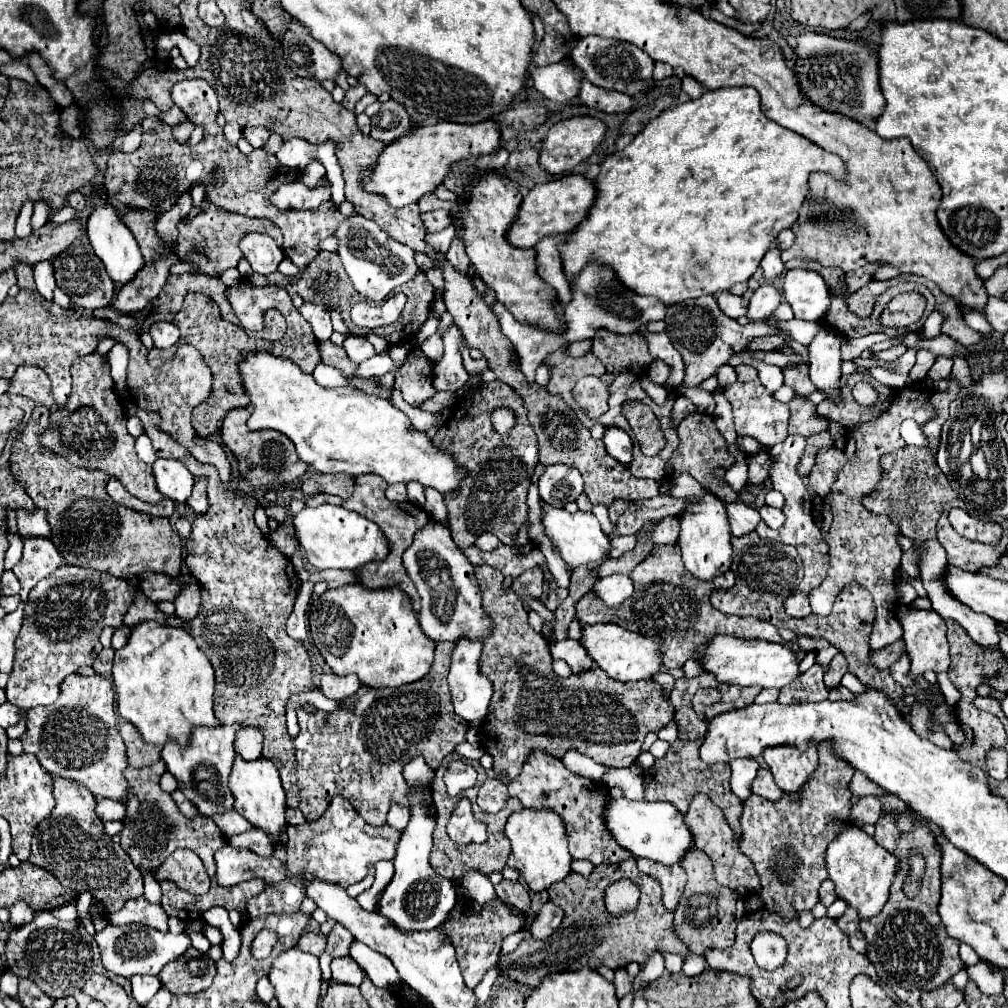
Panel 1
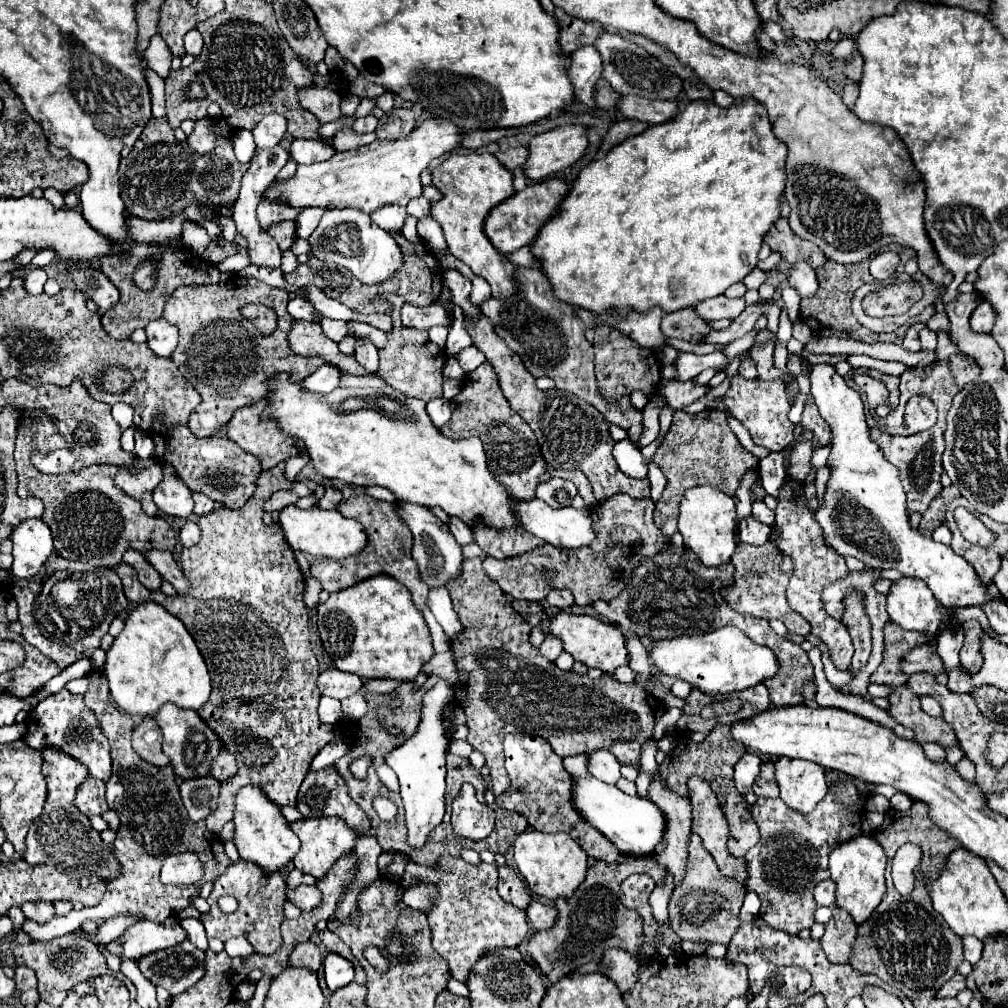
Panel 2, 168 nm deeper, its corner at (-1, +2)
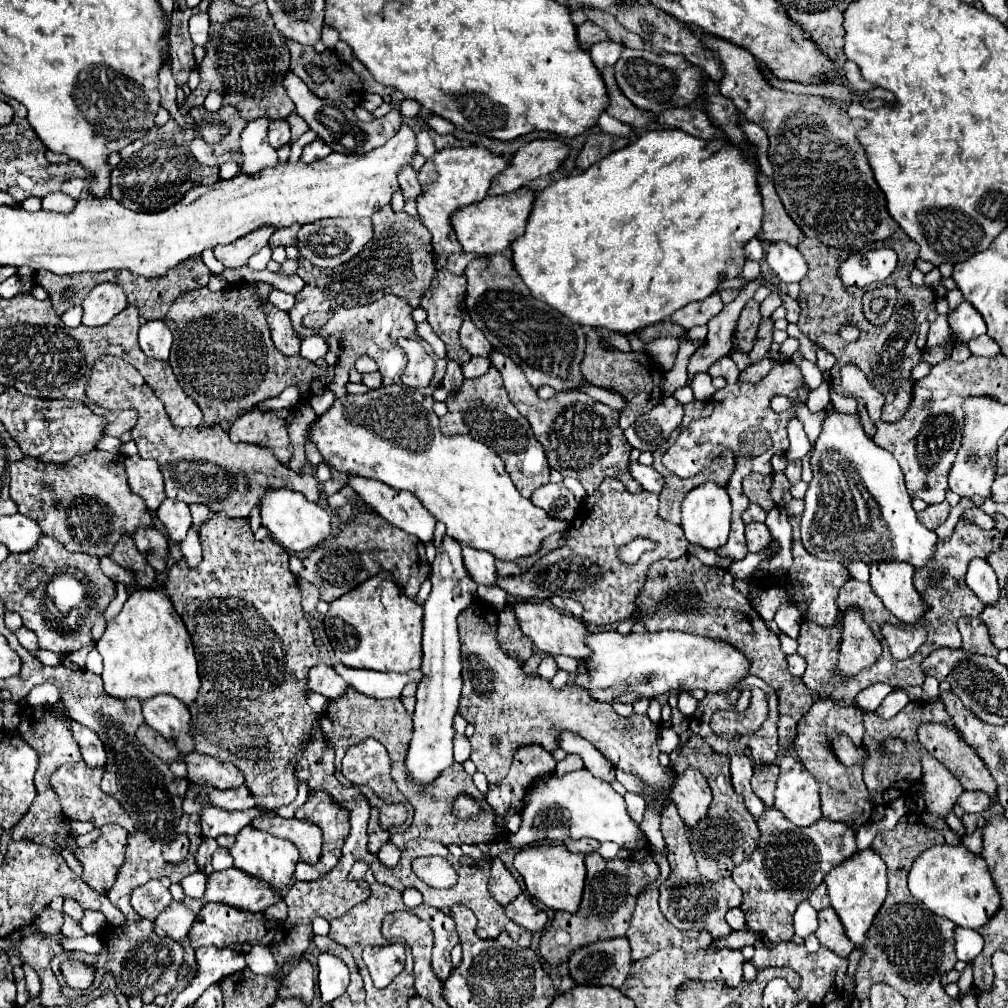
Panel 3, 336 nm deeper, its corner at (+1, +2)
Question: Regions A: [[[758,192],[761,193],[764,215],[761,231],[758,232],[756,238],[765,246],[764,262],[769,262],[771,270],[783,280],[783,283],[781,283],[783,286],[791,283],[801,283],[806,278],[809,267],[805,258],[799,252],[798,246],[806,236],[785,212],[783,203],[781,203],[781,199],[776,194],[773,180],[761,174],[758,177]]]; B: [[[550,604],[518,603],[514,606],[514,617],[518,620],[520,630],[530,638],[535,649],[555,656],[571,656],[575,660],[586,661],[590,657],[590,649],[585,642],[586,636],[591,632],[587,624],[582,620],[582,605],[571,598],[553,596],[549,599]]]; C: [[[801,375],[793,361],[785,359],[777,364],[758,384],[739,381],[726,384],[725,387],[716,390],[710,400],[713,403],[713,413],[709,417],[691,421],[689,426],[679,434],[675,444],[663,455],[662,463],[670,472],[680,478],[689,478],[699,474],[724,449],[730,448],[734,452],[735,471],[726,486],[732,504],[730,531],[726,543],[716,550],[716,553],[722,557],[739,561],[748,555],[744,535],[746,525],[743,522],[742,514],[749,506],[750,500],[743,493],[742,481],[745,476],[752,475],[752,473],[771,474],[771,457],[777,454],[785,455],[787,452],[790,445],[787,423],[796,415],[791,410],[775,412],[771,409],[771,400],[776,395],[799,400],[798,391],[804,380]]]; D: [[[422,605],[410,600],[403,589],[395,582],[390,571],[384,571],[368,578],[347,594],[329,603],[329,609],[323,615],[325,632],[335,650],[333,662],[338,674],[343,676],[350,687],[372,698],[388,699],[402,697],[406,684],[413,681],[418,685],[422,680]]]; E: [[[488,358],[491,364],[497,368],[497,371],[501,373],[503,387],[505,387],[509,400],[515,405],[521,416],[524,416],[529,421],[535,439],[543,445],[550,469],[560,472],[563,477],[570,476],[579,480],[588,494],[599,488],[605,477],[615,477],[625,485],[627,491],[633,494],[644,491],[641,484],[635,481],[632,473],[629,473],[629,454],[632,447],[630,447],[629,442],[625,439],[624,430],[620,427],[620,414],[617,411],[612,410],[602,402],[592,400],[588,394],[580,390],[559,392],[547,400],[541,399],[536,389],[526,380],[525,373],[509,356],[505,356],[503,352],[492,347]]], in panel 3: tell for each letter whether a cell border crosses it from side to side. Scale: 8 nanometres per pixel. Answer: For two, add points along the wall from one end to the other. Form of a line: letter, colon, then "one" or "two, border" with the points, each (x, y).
A: two, border (765, 246), (770, 243), (783, 241), (797, 247)
B: two, border (549, 604), (567, 613), (581, 617)
C: one
D: two, border (335, 661), (337, 660), (353, 668), (382, 672), (419, 670)
E: one

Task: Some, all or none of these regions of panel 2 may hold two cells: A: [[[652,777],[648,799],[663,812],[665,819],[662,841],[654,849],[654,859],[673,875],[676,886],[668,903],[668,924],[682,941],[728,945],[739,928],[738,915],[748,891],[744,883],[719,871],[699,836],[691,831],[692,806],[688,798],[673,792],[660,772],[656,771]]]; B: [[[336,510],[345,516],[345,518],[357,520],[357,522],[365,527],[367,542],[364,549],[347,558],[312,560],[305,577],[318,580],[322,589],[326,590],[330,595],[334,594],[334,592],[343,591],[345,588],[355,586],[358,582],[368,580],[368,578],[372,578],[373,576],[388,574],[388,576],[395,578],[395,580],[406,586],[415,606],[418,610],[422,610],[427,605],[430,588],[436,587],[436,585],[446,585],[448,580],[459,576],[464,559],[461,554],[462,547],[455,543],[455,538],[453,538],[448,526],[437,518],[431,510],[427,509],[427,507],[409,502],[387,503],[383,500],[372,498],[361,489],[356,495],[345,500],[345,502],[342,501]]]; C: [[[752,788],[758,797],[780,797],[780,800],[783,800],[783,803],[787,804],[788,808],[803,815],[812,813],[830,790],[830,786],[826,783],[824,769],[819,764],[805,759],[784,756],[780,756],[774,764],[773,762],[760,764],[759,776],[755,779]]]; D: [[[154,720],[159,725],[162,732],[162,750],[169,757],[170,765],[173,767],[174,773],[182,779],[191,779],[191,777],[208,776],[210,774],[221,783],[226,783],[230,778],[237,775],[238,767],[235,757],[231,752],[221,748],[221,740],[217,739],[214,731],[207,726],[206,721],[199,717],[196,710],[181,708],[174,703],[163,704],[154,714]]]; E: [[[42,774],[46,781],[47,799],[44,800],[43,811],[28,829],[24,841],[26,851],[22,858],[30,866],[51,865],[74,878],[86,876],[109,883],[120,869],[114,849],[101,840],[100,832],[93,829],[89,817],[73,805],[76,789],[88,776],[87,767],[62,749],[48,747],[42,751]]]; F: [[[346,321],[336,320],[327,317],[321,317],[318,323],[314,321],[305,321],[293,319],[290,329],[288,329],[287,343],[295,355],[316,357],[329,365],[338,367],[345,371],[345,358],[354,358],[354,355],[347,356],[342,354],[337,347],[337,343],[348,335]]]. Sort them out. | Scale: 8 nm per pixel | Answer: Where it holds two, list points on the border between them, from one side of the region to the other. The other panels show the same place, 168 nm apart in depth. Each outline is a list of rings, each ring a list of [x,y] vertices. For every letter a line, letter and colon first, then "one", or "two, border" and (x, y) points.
A: two, border (691, 831), (687, 841), (685, 870), (682, 879), (676, 886)
B: two, border (395, 504), (398, 517), (412, 536), (412, 558), (418, 565), (422, 580), (429, 588)
C: two, border (774, 764), (774, 776), (780, 796)
D: two, border (222, 749), (210, 762), (210, 766), (207, 769), (209, 773)
E: one
F: two, border (319, 322), (322, 331), (336, 343)

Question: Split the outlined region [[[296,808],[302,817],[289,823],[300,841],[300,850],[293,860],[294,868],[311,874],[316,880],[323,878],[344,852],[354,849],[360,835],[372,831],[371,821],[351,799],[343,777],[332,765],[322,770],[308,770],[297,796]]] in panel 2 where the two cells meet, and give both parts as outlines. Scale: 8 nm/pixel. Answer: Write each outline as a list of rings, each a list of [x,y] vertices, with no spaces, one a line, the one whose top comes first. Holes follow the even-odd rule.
[[[328,766],[322,770],[309,769],[301,784],[296,808],[304,818],[336,817],[340,818],[344,825],[351,828],[359,836],[372,831],[372,824],[365,812],[354,802],[348,794],[348,789],[334,766]]]
[[[301,817],[300,820],[290,822],[289,827],[300,841],[300,850],[293,860],[294,868],[305,874],[311,874],[316,880],[323,878],[344,852],[354,849],[356,839],[359,837],[355,831],[352,831],[351,828],[344,825],[340,818],[336,817]]]

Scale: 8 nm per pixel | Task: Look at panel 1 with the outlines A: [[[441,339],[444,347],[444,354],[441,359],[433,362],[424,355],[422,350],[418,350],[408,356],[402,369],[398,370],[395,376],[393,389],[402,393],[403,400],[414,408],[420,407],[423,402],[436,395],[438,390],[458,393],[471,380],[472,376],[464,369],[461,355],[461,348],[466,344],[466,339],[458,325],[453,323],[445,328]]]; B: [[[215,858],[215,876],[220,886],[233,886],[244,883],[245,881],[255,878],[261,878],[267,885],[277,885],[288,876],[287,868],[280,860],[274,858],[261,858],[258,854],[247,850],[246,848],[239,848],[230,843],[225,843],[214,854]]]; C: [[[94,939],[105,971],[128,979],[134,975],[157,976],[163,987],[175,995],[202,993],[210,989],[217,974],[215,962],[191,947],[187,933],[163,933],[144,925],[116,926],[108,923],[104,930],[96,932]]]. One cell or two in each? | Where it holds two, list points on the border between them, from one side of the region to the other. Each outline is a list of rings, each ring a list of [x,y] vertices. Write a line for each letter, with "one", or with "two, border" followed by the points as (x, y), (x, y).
A: two, border (434, 362), (432, 385), (436, 391)
B: one
C: two, border (190, 946), (183, 953), (171, 959), (157, 975)

